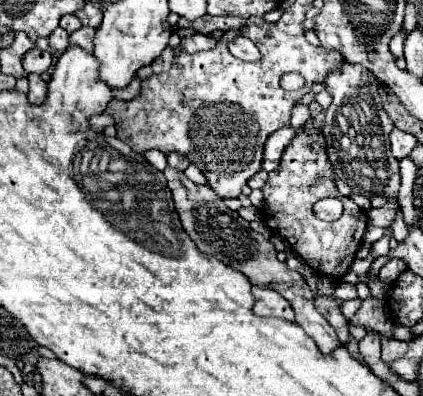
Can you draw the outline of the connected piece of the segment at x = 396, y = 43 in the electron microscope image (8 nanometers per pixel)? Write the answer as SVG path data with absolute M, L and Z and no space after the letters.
M401 27L401 31L391 39L391 53L393 53L395 57L403 57L403 41L405 41L405 37L407 37L407 33L405 33L405 29Z

